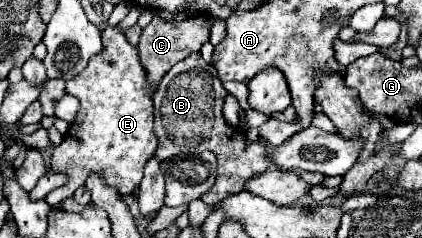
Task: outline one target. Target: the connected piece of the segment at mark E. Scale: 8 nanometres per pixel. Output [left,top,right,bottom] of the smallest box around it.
[45,25,157,207]

